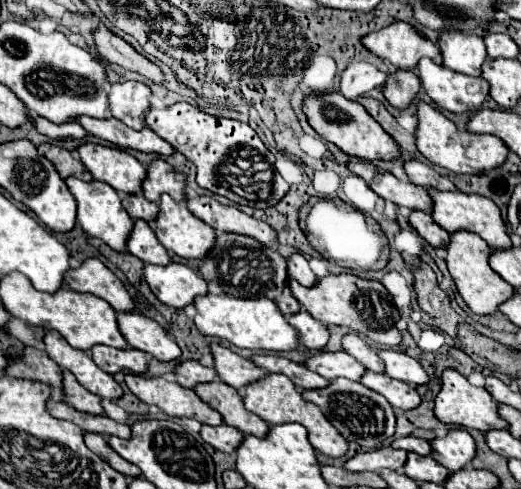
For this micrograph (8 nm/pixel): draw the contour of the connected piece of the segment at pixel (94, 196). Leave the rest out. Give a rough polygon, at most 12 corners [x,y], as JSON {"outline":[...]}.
{"outline":[[64,179],[84,233],[126,251],[134,221],[110,185]]}

